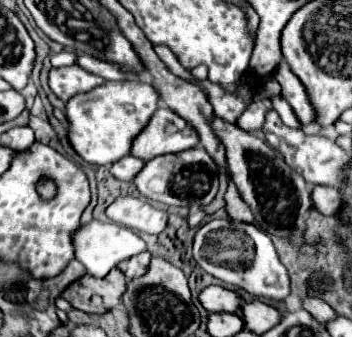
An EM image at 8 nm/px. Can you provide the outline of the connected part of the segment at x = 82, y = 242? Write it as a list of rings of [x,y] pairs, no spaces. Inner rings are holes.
[[[92,219],[86,225],[80,225],[78,231],[74,231],[74,253],[76,259],[86,267],[86,273],[92,277],[106,277],[110,269],[114,269],[120,261],[130,259],[132,255],[144,251],[144,241],[130,229],[116,225],[116,223],[102,223]]]

